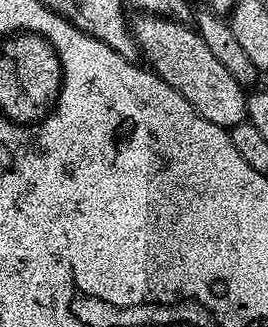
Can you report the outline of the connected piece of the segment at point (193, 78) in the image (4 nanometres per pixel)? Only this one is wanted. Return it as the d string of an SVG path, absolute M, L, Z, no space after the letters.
M136 16L133 21L133 36L138 52L143 53L142 60L157 74L177 95L181 95L209 123L230 131L234 125L247 120L247 93L244 86L229 75L212 53L205 47L205 39L190 24L171 21L168 17Z

